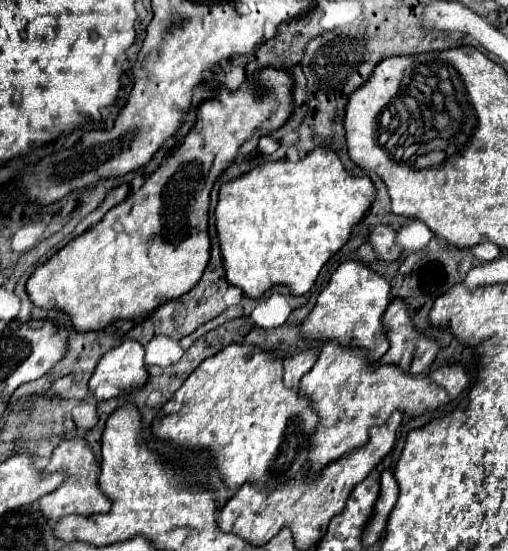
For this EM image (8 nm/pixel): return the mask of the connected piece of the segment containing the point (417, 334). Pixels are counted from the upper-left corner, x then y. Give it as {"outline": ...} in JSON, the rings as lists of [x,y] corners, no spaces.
{"outline":[[[392,299],[390,307],[386,309],[384,323],[390,335],[390,349],[380,361],[400,365],[410,373],[426,371],[438,355],[440,343],[416,329],[416,325],[412,323],[412,313],[404,299]]]}

